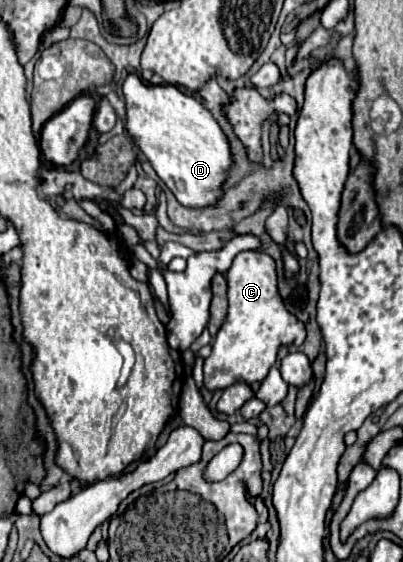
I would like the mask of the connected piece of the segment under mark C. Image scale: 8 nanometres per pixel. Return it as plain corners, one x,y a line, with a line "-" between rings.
251,250
239,252
227,272
227,284
227,316
219,332
215,334
211,354
205,358
203,364
205,388
211,392
225,390
227,386
237,382
263,382
269,374
269,368
277,362
279,346
301,346
307,334
305,324
287,312
277,292
275,260
267,254
251,254

